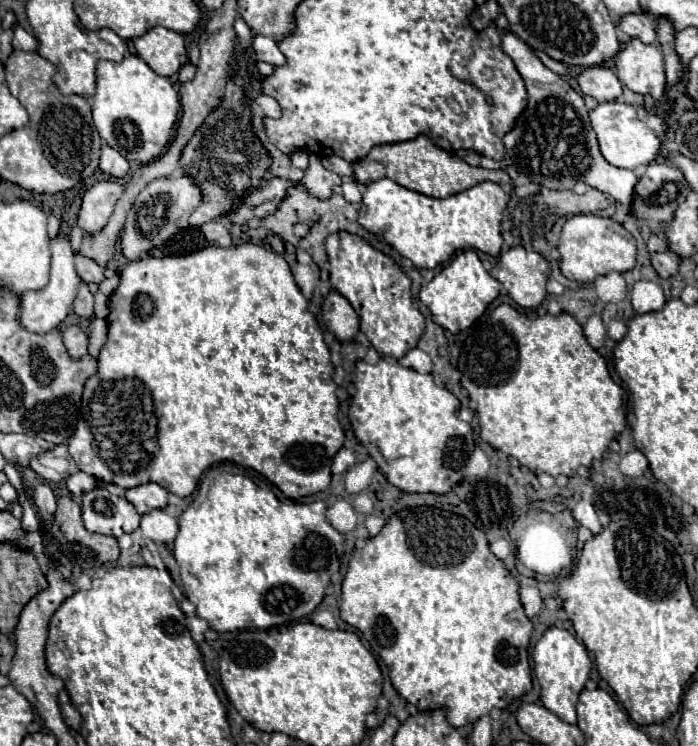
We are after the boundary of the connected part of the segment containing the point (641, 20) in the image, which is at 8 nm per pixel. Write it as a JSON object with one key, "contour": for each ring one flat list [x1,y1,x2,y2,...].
{"contour":[[628,14,618,24,628,36,640,38,644,44,656,44,656,28,654,20,646,14]]}

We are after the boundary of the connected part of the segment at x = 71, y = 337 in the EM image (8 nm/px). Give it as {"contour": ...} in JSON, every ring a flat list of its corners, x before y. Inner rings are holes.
{"contour":[[68,326,64,330,64,344,72,358,80,358,88,352,88,334,80,326]]}

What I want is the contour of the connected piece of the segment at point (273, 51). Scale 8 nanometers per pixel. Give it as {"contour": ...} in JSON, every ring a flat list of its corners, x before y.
{"contour":[[256,36,252,40,252,46,256,50,256,58,262,60,262,62,268,62,272,66,282,66,286,64,286,58,284,54,280,52,278,48,278,42,274,38,268,38,268,36]]}

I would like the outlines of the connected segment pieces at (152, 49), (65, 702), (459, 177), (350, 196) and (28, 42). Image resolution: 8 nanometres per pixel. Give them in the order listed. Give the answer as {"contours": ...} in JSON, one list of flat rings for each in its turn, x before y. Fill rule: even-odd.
{"contours":[[[152,28,148,34,134,38,134,46,140,58,160,76,172,76,188,64,184,36,168,28]],[[62,690,62,692,60,692,60,710,62,710,64,722,66,722,70,728,78,730,78,728,80,728,82,718,80,718,78,710,74,708,74,704,70,702,70,698,68,698,68,692,66,692,66,690]],[[418,136,414,140,400,142,400,144,376,146,370,150,370,154,366,158,354,162,352,168,354,168,354,178,360,184,368,184,368,182,388,176,390,180,398,182,400,186,416,190,426,196,432,196,432,198,448,198,452,194,464,192,476,184,480,184,484,180,496,182,500,186,512,184,506,170,502,170,502,168,486,170,482,166,470,166,464,160,460,160,456,154,450,154,450,152,442,150,440,146,436,146,428,136]],[[346,178,346,180,342,182,342,194,344,194,344,198,346,198,348,202,358,204,360,198,362,198,362,186,360,186,354,178]],[[16,26,12,46,14,46,14,48,20,48,20,50,28,50,28,52,30,52,30,50,36,50,36,48,38,48,38,40,36,40,32,34,28,34,24,28]]]}

